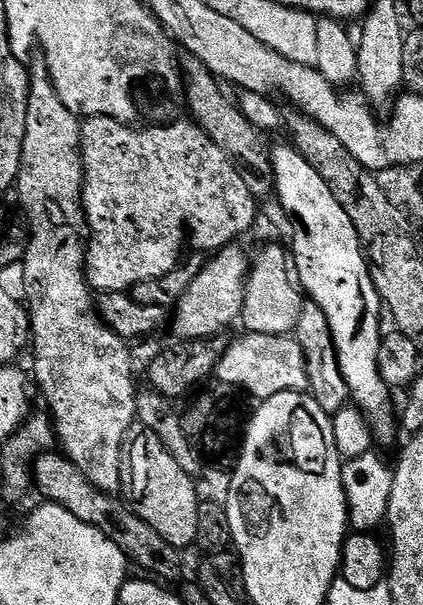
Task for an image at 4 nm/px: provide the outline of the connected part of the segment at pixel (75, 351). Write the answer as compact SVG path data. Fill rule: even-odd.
M38 66L38 69L33 69L32 75L30 77L30 101L28 102L28 114L26 115L26 129L24 130L24 146L22 147L22 157L20 158L20 170L18 171L18 178L16 181L16 193L18 192L18 200L22 203L22 209L20 209L21 215L24 217L27 225L28 231L30 233L30 245L28 246L28 250L26 251L26 258L22 261L22 265L24 266L24 278L26 279L26 300L28 301L28 311L30 314L30 335L32 337L32 348L34 344L34 372L32 371L33 379L36 381L36 388L43 392L46 395L46 400L50 403L50 409L48 409L49 415L52 417L52 423L54 426L54 435L56 437L57 443L62 444L61 451L64 453L67 460L70 460L81 470L82 473L85 474L87 478L90 479L91 484L94 487L98 488L101 492L109 492L111 494L117 493L116 490L118 487L123 487L124 484L124 445L127 443L128 437L131 435L132 429L136 424L136 417L138 414L138 394L139 389L137 387L134 388L134 372L130 369L130 352L128 349L127 341L123 340L117 334L113 332L113 330L101 319L98 315L98 310L96 307L96 296L92 291L89 284L86 283L86 249L87 245L84 243L84 232L83 232L83 224L84 217L82 215L82 125L80 123L79 117L74 115L72 110L68 110L68 106L64 102L60 102L60 98L56 94L56 90L54 89L54 85L50 82L50 74L46 71L45 67Z

